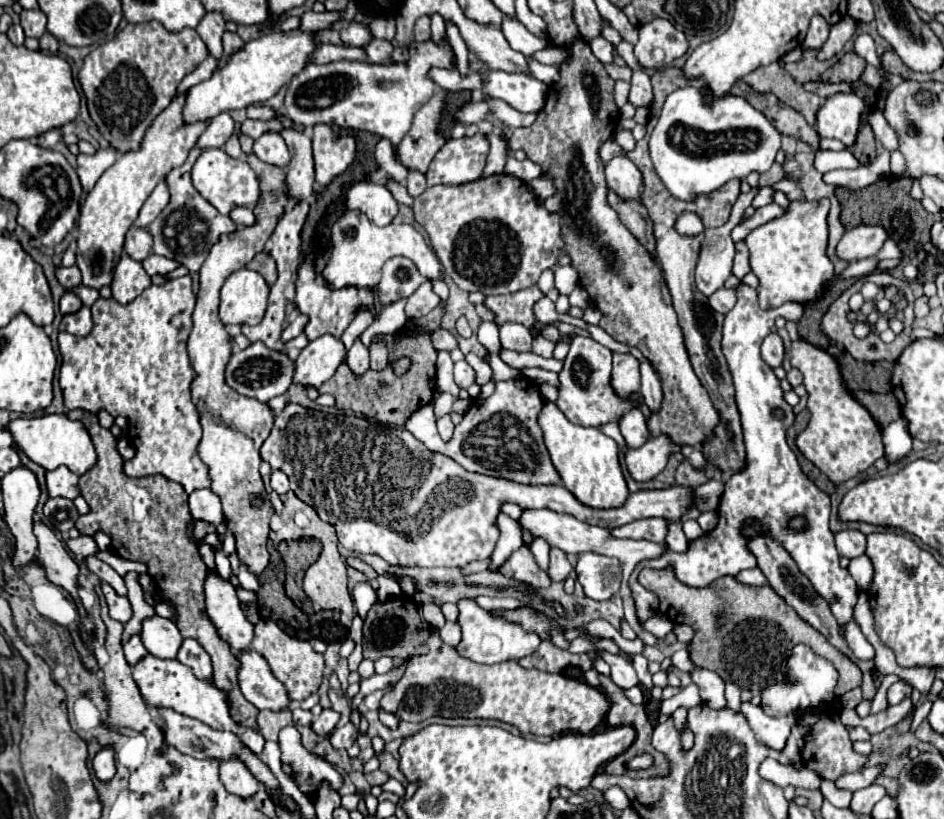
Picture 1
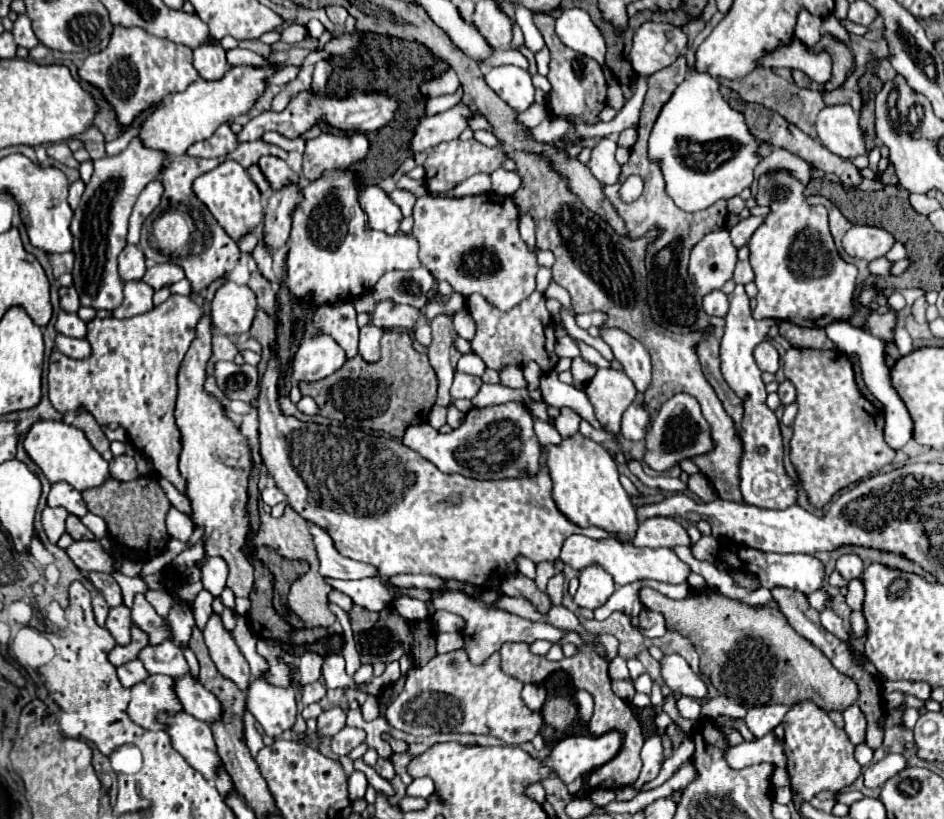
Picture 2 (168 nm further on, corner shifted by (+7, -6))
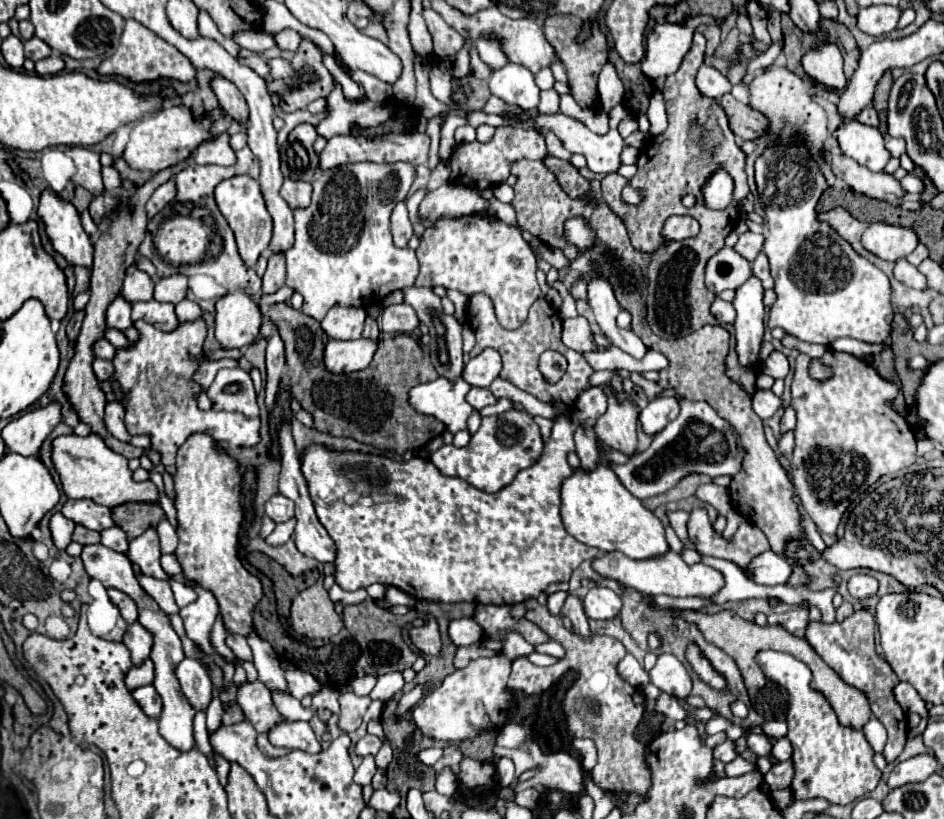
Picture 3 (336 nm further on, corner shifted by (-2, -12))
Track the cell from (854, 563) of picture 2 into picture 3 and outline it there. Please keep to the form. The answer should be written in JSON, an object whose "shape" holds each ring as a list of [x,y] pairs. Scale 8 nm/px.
{"shape":[[[855,574],[849,580],[849,594],[853,598],[861,600],[861,602],[867,600],[867,598],[871,598],[871,596],[875,596],[877,594],[877,588],[879,588],[877,580],[871,578],[871,576],[867,576],[867,574]]]}

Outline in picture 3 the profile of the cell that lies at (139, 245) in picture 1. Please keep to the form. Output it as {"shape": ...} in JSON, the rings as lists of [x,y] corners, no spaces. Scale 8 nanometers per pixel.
{"shape":[[[131,266],[125,276],[121,294],[125,296],[125,300],[129,300],[129,304],[151,300],[153,298],[153,282],[151,282],[149,274],[141,272],[137,266]]]}

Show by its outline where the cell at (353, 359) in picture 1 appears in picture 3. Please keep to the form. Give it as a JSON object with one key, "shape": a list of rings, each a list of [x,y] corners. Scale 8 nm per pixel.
{"shape":[[[333,306],[327,312],[327,316],[321,320],[321,326],[335,340],[353,340],[353,338],[361,338],[363,322],[365,322],[363,308]]]}

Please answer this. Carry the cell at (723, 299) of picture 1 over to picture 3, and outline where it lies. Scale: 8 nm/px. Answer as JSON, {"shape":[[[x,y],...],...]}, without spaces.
{"shape":[[[715,298],[711,306],[711,314],[721,322],[721,324],[733,324],[735,322],[735,308],[731,302],[723,302],[721,298]]]}

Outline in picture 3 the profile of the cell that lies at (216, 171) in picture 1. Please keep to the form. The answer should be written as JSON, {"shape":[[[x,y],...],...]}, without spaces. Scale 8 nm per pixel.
{"shape":[[[233,176],[229,180],[223,180],[215,188],[215,200],[217,200],[221,214],[225,216],[225,220],[229,222],[229,226],[235,234],[241,260],[245,262],[245,266],[253,268],[257,258],[261,256],[261,252],[267,250],[267,246],[271,242],[271,228],[273,228],[273,222],[265,208],[265,200],[261,196],[259,184],[251,176]]]}

